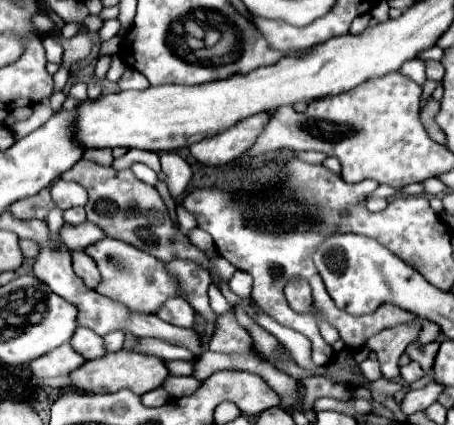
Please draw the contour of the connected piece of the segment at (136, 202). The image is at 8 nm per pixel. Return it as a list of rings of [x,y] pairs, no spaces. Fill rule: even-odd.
[[[81,159],[73,169],[65,171],[61,175],[61,179],[63,181],[75,181],[75,183],[79,183],[87,189],[87,193],[89,193],[89,201],[85,205],[87,221],[91,221],[99,229],[103,229],[107,237],[121,239],[121,241],[125,241],[125,243],[129,243],[137,249],[147,251],[149,255],[153,255],[153,257],[157,257],[165,263],[169,263],[173,259],[189,259],[189,261],[205,267],[207,271],[215,269],[215,273],[223,281],[229,281],[233,277],[233,273],[237,271],[237,269],[233,269],[233,265],[229,265],[229,261],[221,259],[219,255],[209,259],[195,245],[191,245],[191,241],[185,239],[173,227],[173,221],[169,219],[169,213],[167,213],[167,205],[163,203],[157,189],[153,185],[139,181],[131,173],[131,169],[115,171],[113,167],[103,167],[103,165],[97,165],[93,161]]]

